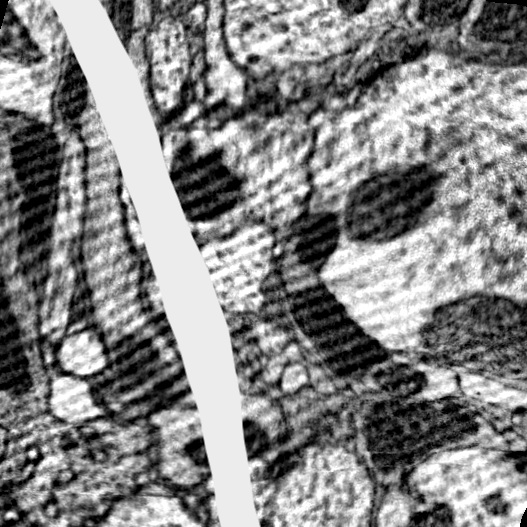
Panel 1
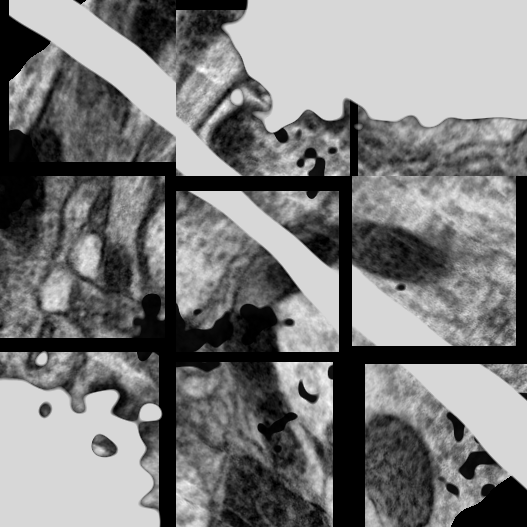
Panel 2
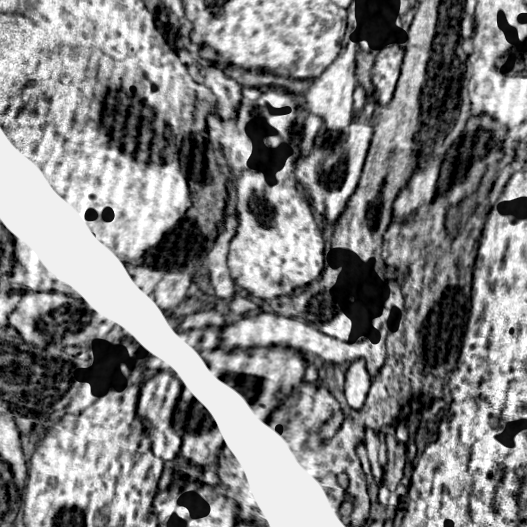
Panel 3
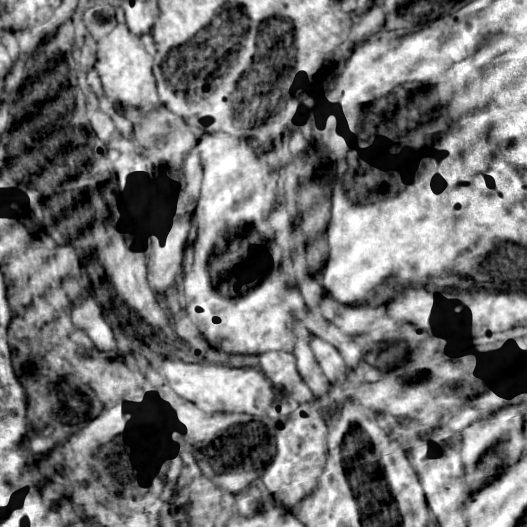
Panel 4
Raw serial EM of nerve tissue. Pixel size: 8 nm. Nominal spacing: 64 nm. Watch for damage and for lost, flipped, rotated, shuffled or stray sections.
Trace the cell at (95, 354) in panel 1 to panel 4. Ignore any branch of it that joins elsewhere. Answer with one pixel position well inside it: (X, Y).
(218, 388)

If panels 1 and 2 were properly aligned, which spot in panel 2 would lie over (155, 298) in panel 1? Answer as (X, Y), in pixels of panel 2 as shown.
(149, 238)

